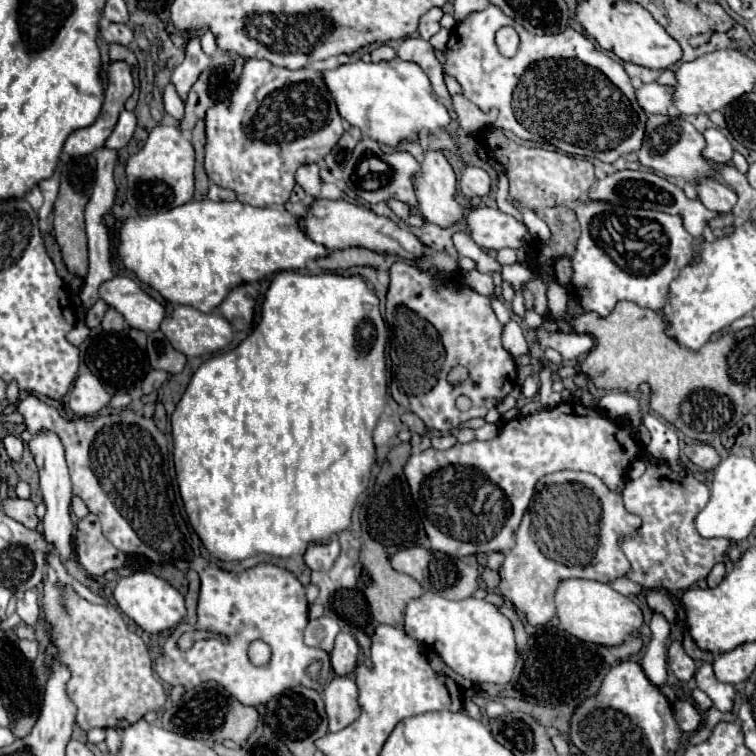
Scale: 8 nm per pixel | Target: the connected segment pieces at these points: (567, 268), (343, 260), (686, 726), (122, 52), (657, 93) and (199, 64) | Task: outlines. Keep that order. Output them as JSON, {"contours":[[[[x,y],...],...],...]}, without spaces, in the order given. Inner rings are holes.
{"contours":[[[[561,258],[554,266],[556,278],[561,286],[571,286],[571,276],[573,276],[573,268],[571,268],[571,260]]],[[[343,248],[329,252],[325,258],[317,258],[317,266],[323,270],[341,270],[355,264],[369,264],[379,270],[387,270],[385,254],[373,252],[369,248]]],[[[675,702],[675,722],[683,732],[695,732],[701,724],[701,716],[699,710],[691,704],[691,702]]],[[[109,44],[109,58],[111,60],[125,60],[129,66],[137,64],[135,52],[131,48],[125,48],[121,44]]],[[[657,82],[643,84],[635,90],[635,96],[641,104],[641,108],[649,114],[667,114],[667,106],[671,104],[673,86],[661,86]]],[[[191,38],[187,42],[187,48],[185,50],[187,50],[185,52],[185,60],[175,68],[173,78],[171,78],[171,82],[175,84],[177,94],[183,98],[183,102],[187,100],[187,92],[189,92],[191,84],[209,66],[209,58],[203,54],[201,44],[199,44],[197,38]]]]}

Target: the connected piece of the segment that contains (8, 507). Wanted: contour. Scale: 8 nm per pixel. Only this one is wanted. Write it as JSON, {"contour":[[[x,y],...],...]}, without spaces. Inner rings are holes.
{"contour":[[[3,498],[1,500],[1,508],[7,516],[13,516],[27,524],[29,528],[37,526],[37,516],[35,516],[35,504],[31,500],[23,500],[23,498]]]}

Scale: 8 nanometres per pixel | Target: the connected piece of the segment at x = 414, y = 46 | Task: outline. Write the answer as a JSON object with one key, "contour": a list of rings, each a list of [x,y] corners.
{"contour":[[[409,36],[401,42],[399,50],[397,50],[397,56],[401,60],[413,60],[417,62],[423,72],[429,76],[431,80],[431,86],[433,86],[433,92],[441,98],[441,102],[447,106],[447,110],[451,112],[451,118],[453,118],[453,124],[457,124],[457,112],[453,108],[453,98],[451,94],[447,92],[447,86],[445,86],[445,76],[443,76],[443,70],[441,70],[441,62],[437,60],[435,56],[435,50],[433,46],[423,40],[423,38],[417,38],[417,36]]]}

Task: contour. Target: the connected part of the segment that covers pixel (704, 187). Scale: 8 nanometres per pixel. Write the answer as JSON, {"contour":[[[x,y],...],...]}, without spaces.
{"contour":[[[705,178],[705,180],[699,180],[695,184],[697,188],[697,194],[699,194],[699,200],[705,204],[705,208],[709,210],[717,210],[721,214],[727,214],[731,212],[731,208],[735,206],[737,202],[737,194],[727,188],[723,182],[715,180],[715,178]]]}

